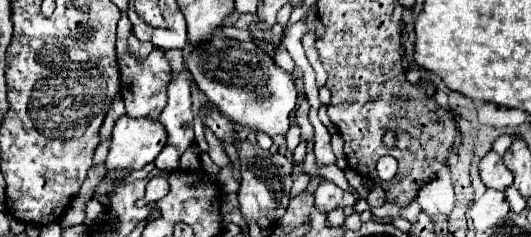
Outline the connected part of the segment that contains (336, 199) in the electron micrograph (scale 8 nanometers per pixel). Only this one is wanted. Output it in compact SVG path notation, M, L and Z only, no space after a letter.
M331 180L321 182L319 188L315 190L315 206L319 210L331 212L333 208L345 208L345 206L353 206L353 204L355 204L355 196L351 192L341 190Z

